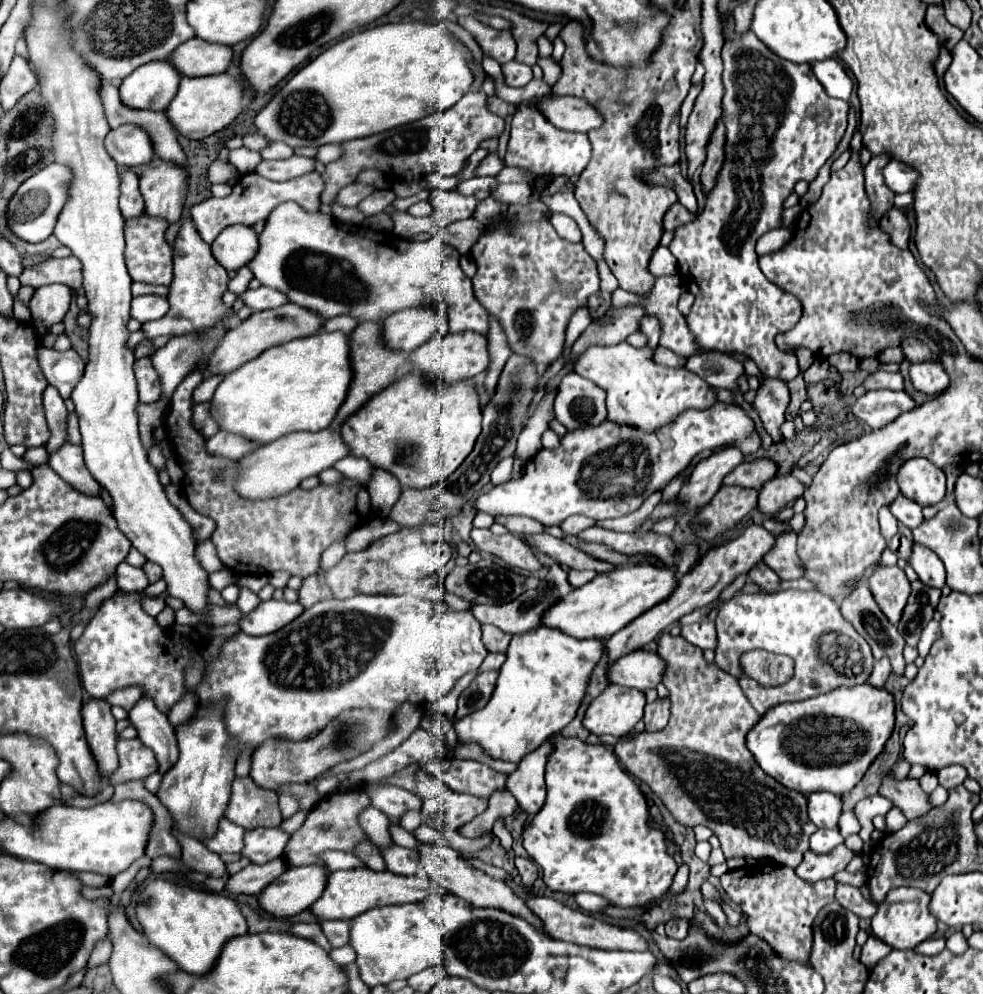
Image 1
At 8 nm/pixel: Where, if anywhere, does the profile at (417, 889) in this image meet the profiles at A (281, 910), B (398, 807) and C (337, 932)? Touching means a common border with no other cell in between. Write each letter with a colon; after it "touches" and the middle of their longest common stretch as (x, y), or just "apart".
A: touches (322, 891)
B: apart
C: touches (334, 919)

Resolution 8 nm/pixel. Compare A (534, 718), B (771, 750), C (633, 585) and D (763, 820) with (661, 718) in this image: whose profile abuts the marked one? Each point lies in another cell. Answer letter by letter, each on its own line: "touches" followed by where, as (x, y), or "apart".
A: apart
B: apart
C: apart
D: touches (667, 720)

